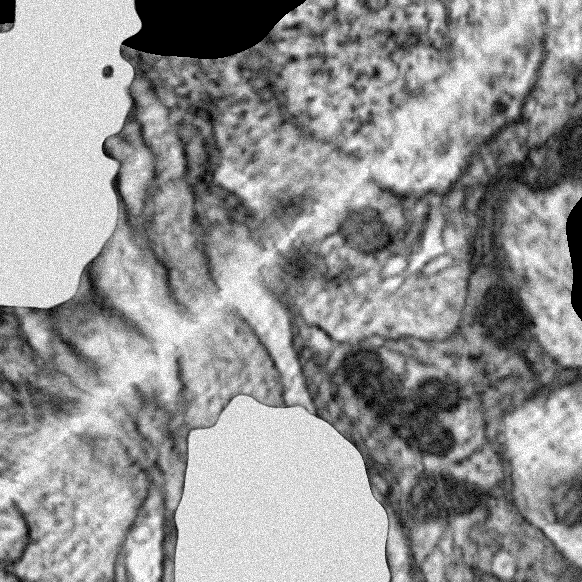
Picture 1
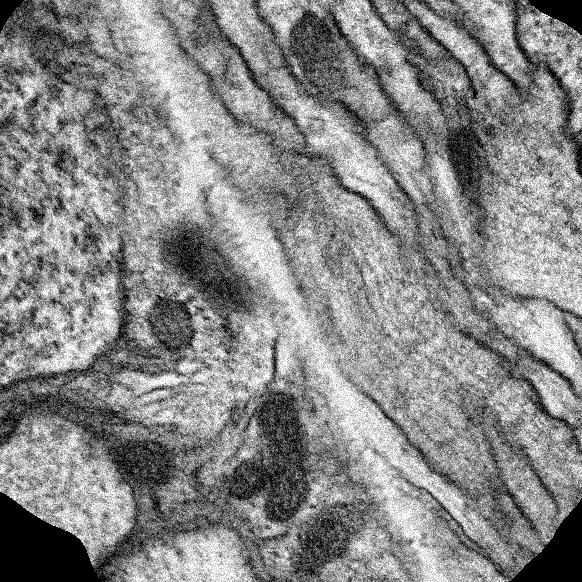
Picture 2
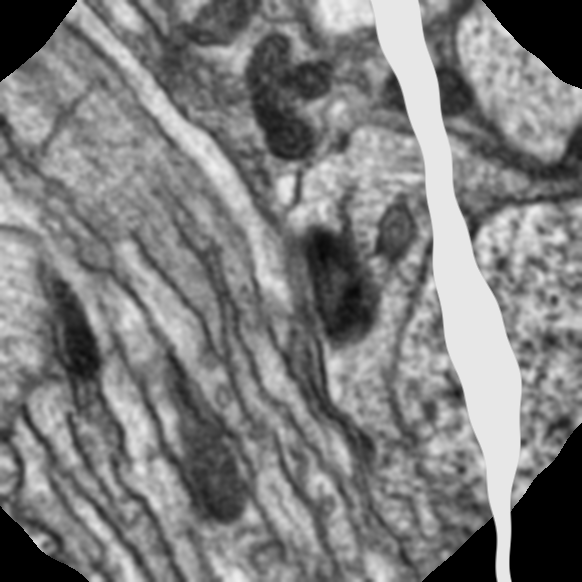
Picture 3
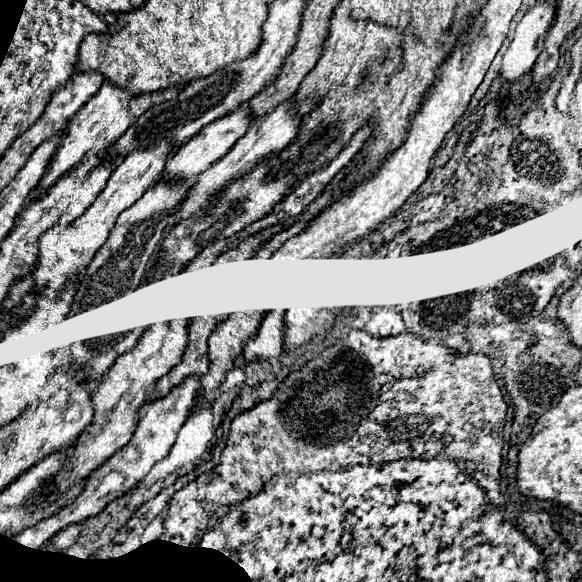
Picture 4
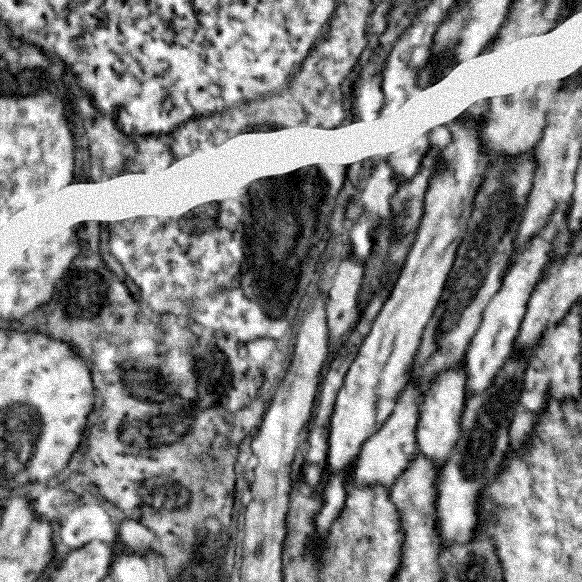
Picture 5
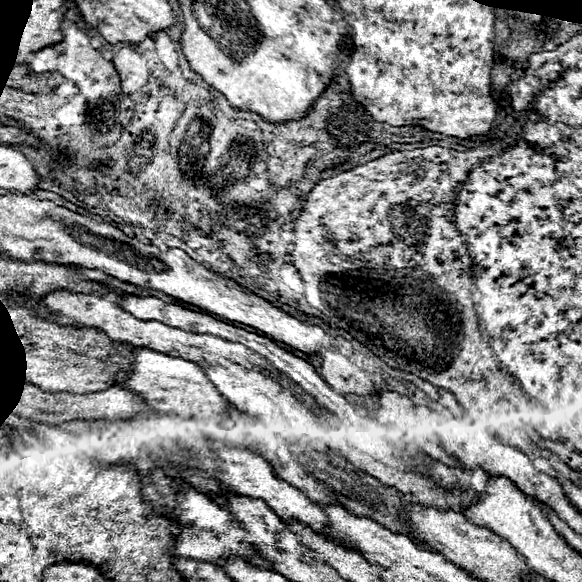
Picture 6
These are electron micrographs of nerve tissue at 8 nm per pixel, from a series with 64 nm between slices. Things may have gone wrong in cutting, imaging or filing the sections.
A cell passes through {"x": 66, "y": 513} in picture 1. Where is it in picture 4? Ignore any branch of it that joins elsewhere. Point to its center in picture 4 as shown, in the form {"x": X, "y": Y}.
{"x": 206, "y": 13}

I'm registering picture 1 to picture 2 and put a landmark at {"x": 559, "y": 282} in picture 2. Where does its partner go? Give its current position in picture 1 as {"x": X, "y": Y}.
{"x": 100, "y": 539}

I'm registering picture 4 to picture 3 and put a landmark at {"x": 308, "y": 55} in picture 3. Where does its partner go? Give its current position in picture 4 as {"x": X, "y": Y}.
{"x": 545, "y": 295}

